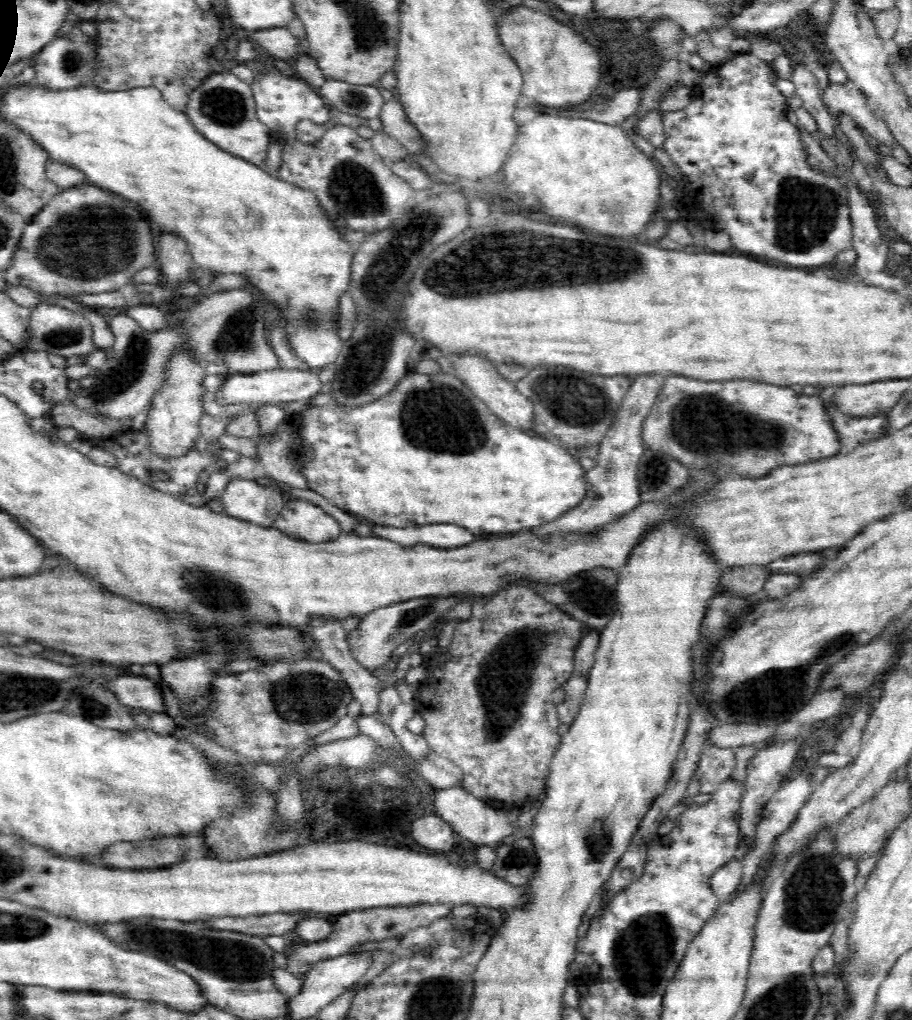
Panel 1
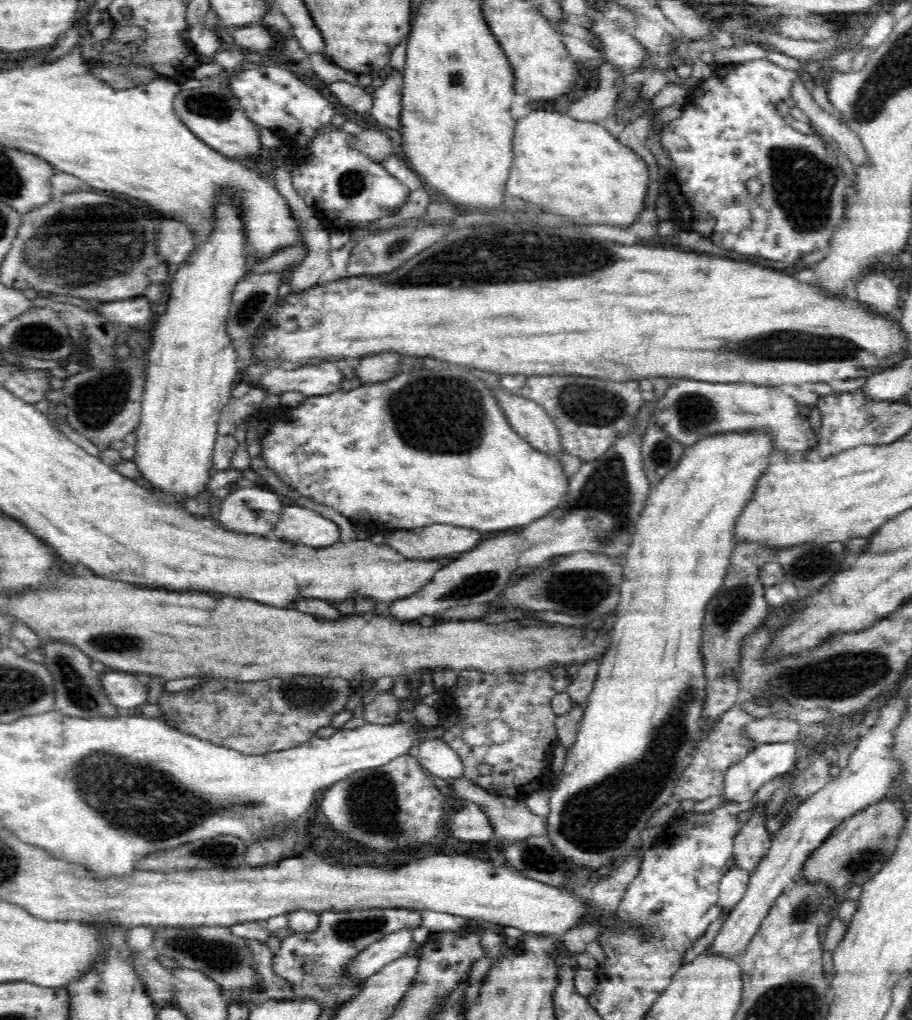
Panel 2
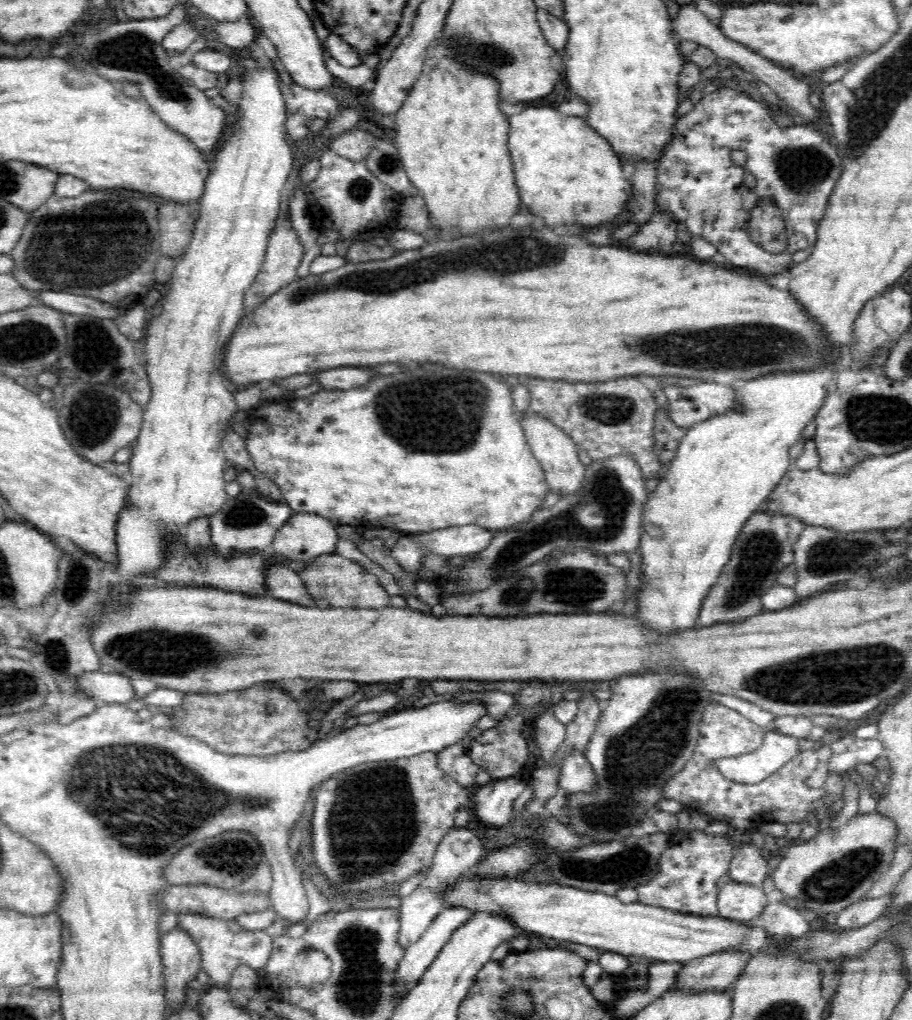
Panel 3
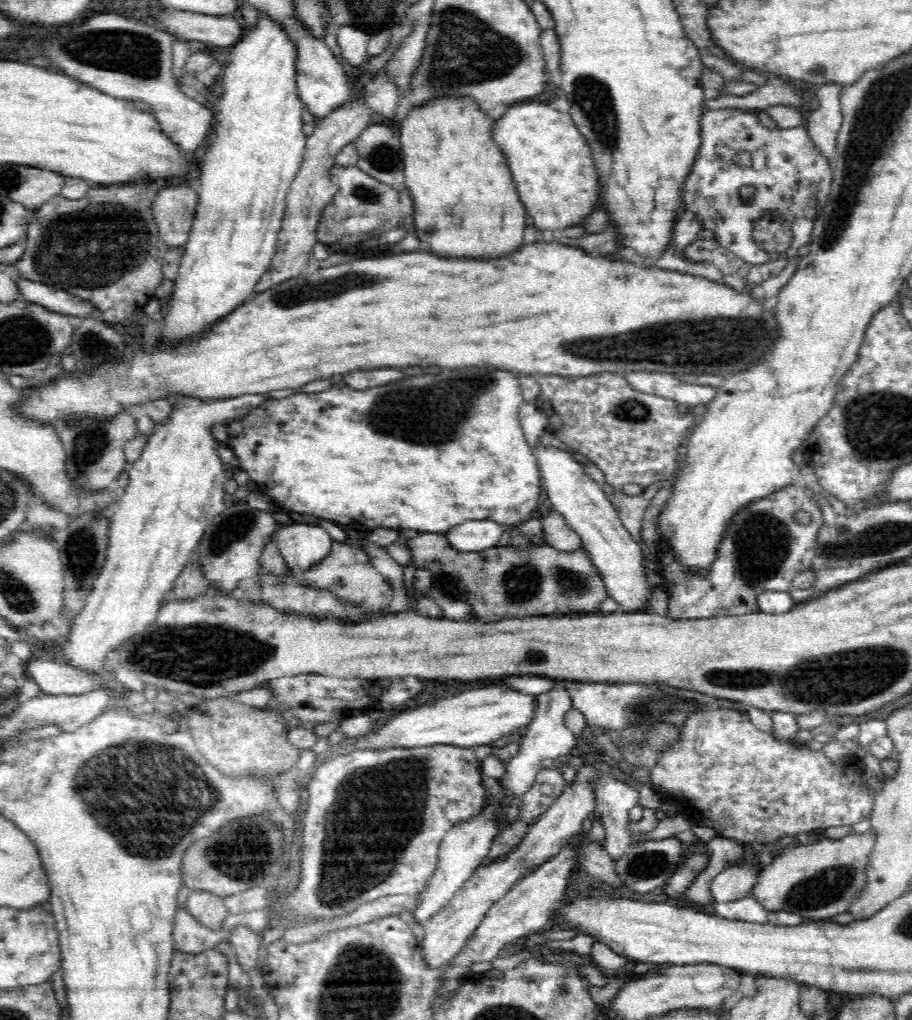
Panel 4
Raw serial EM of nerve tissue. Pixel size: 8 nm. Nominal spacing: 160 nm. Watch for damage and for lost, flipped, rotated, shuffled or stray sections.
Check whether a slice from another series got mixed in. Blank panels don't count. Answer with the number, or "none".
none

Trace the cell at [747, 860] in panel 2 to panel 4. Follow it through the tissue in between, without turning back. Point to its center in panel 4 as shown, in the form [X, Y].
[736, 882]

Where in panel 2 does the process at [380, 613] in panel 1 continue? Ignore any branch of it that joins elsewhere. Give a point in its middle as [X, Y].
[605, 497]

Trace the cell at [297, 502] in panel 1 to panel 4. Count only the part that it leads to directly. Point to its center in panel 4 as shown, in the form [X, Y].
[301, 545]

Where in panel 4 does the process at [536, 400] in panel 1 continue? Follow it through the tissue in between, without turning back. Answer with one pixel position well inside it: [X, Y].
[635, 437]

